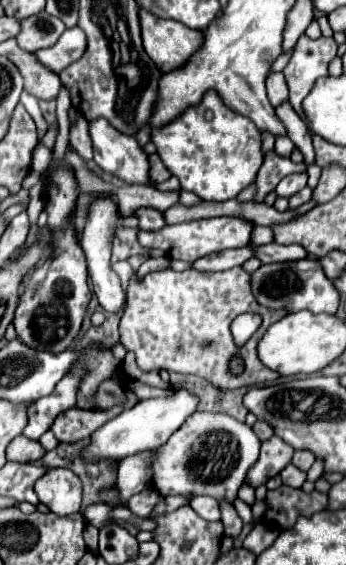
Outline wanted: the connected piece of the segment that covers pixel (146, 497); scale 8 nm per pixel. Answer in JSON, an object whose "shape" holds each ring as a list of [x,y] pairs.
{"shape":[[[146,488],[142,494],[134,494],[134,496],[128,500],[126,508],[128,508],[134,516],[138,516],[138,518],[148,518],[150,512],[152,512],[152,508],[154,508],[156,502],[160,502],[160,500],[162,500],[162,498],[158,498],[158,494],[154,494],[154,490]]]}

